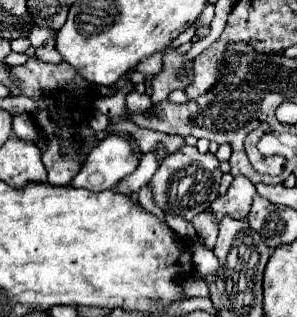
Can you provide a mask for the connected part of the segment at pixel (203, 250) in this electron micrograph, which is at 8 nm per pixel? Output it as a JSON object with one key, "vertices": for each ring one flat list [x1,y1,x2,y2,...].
{"vertices":[[193,240,189,244,189,250,191,250,191,258,193,258,193,264,195,264,195,270,203,278,207,274,215,274,215,270,217,270,217,258,215,258,215,254,201,240]]}

